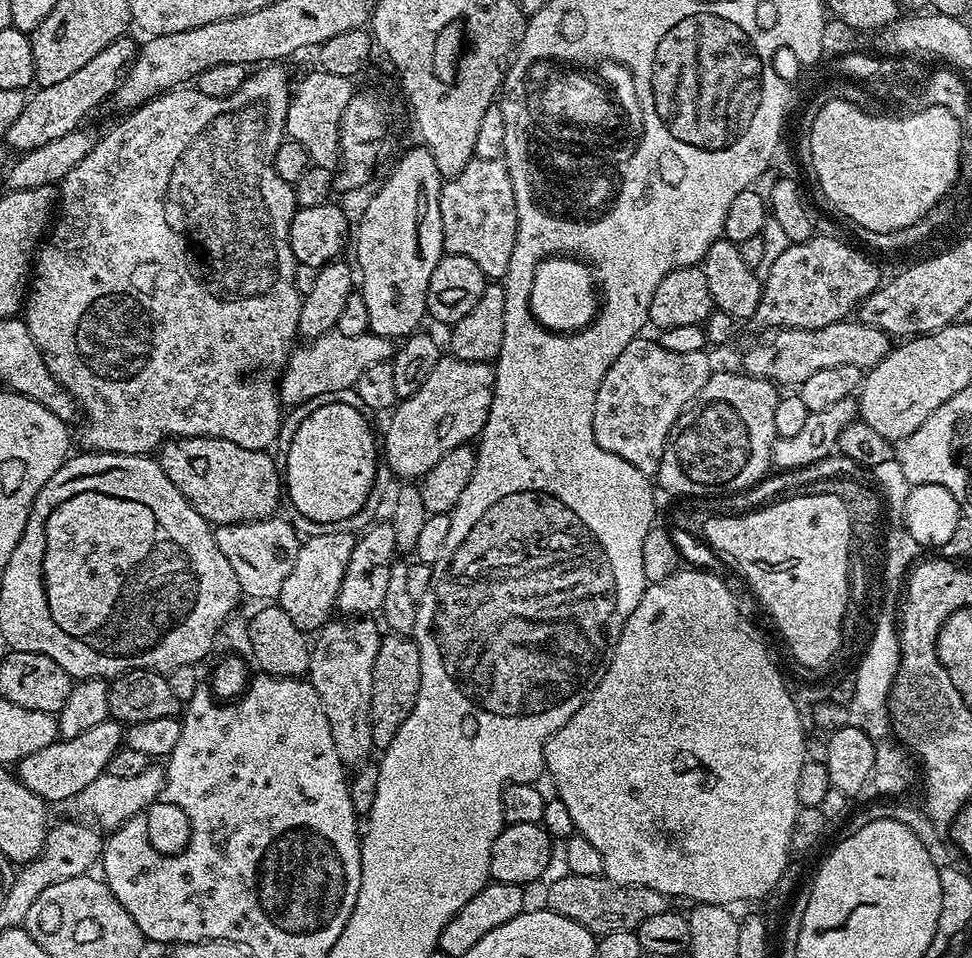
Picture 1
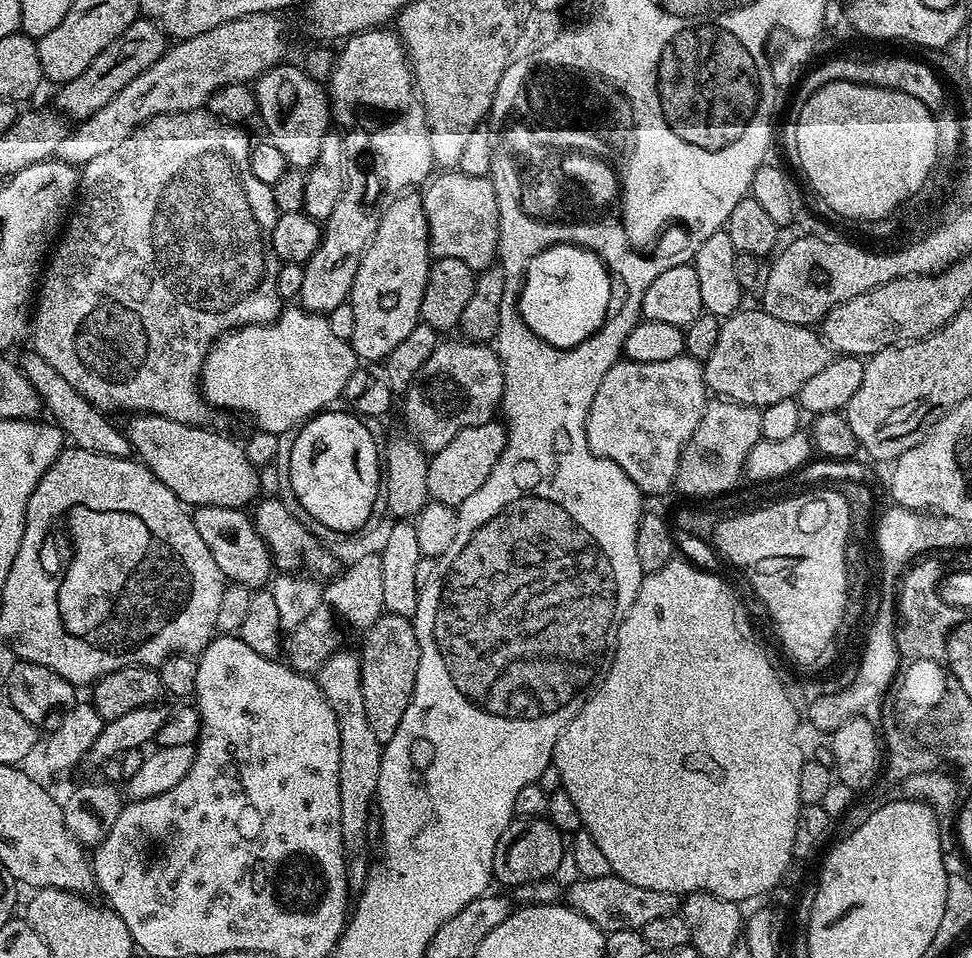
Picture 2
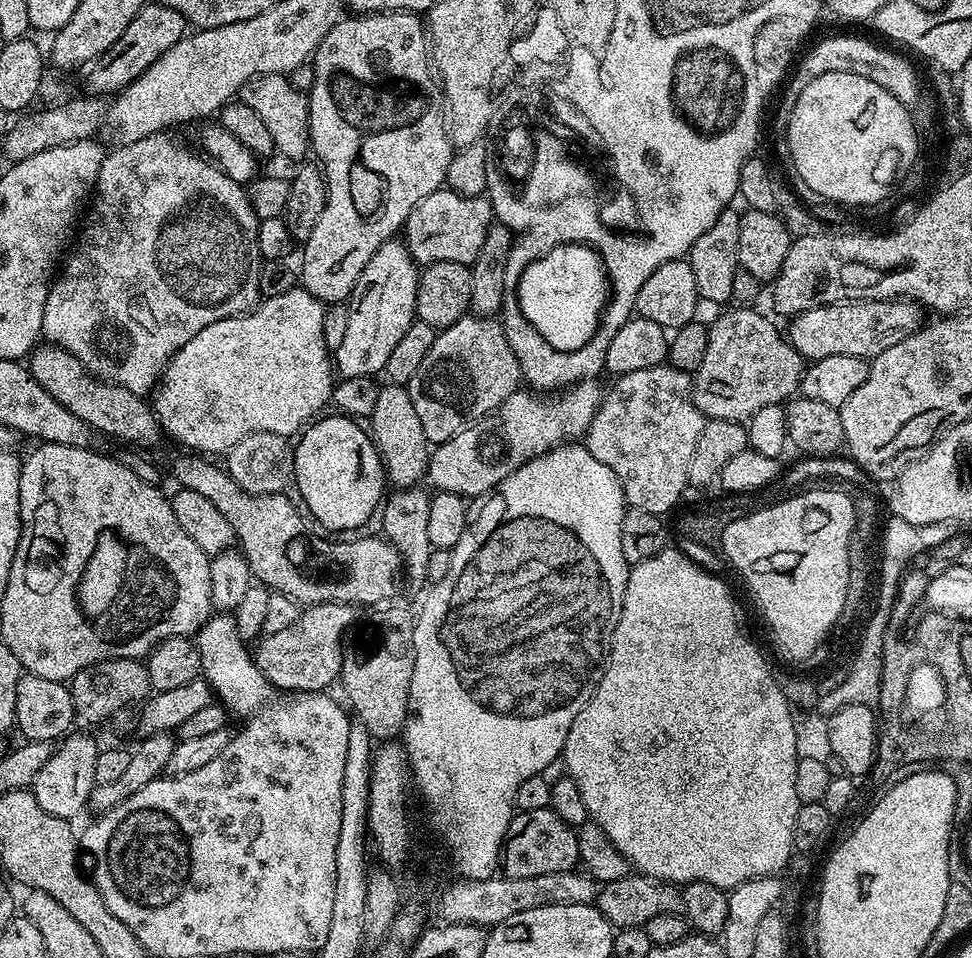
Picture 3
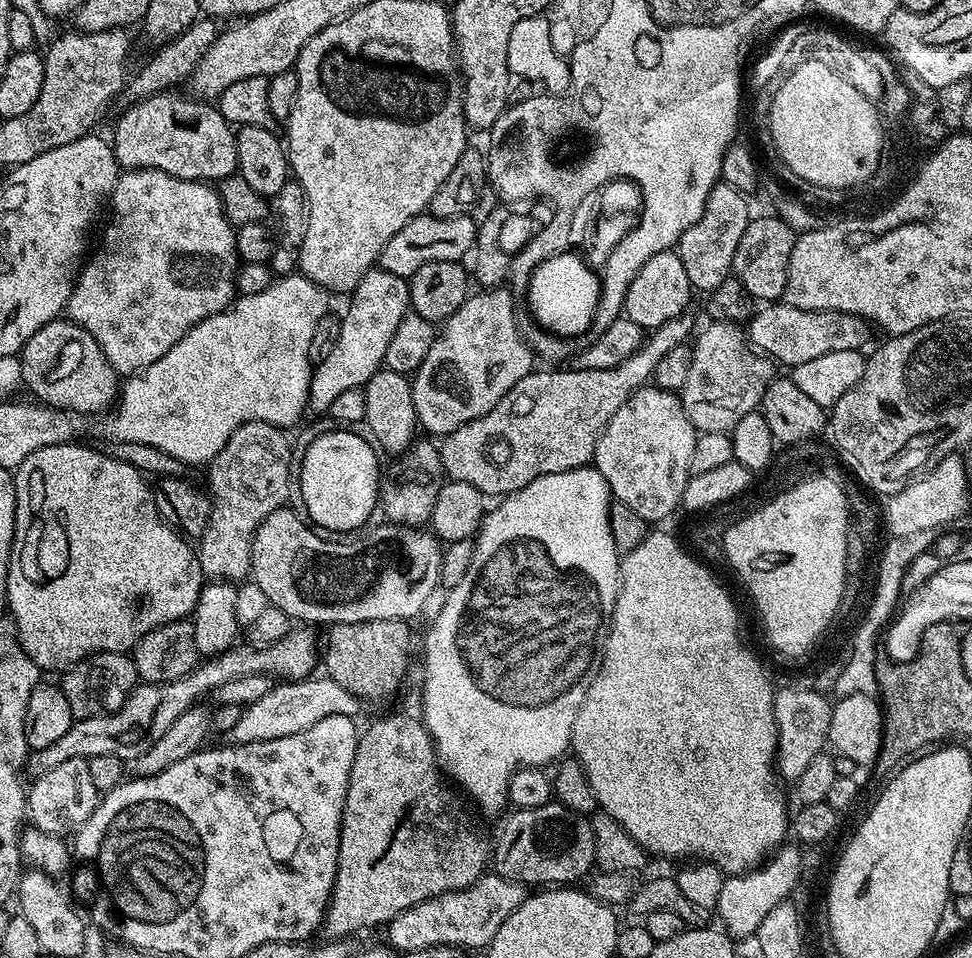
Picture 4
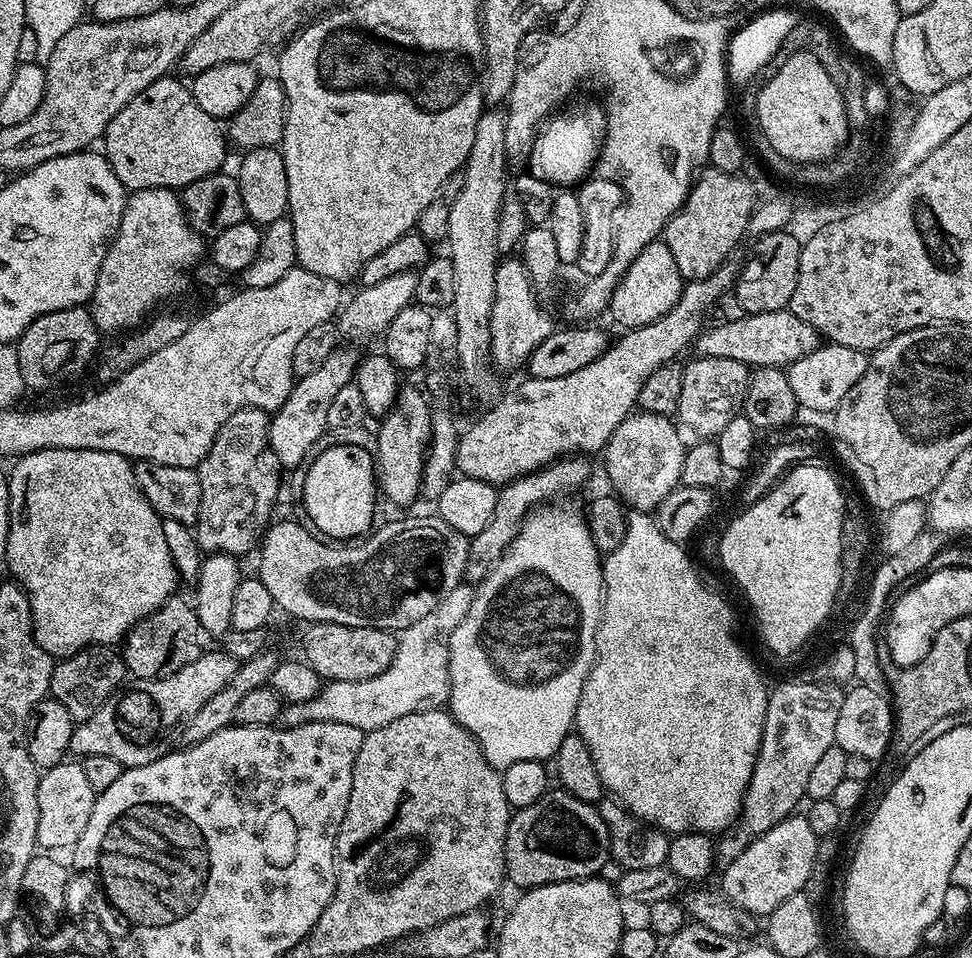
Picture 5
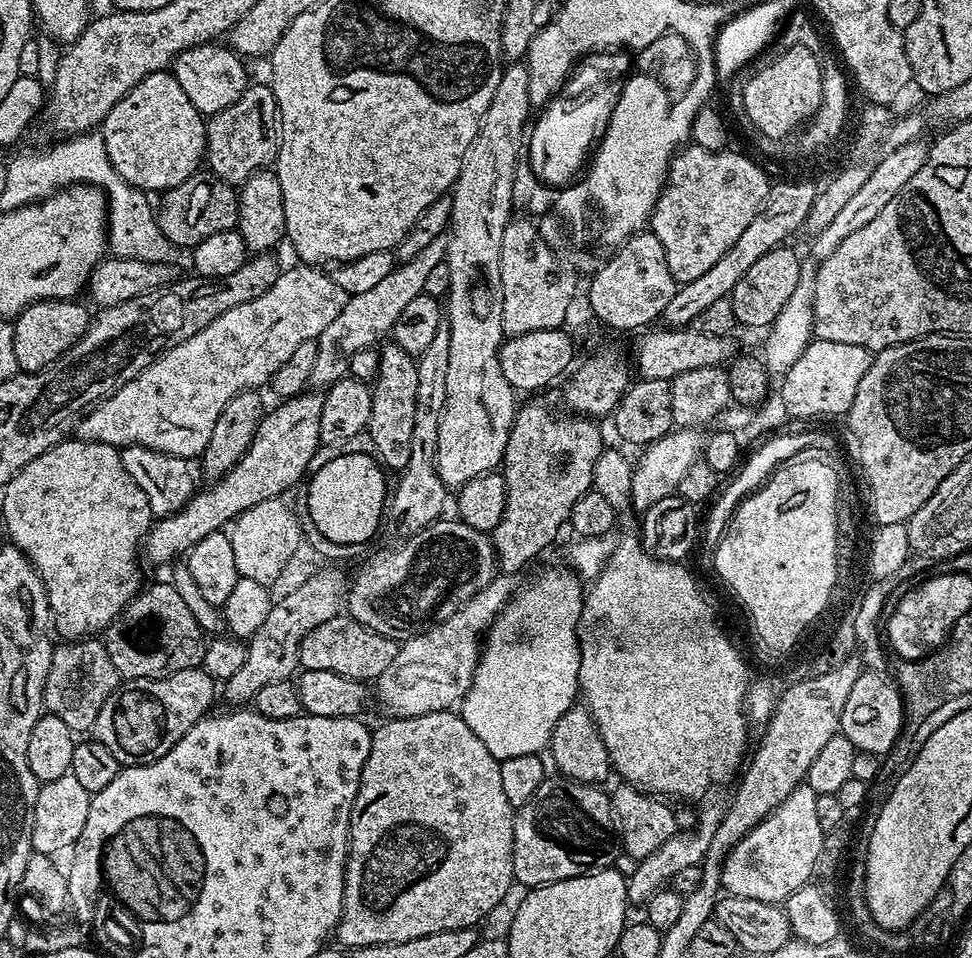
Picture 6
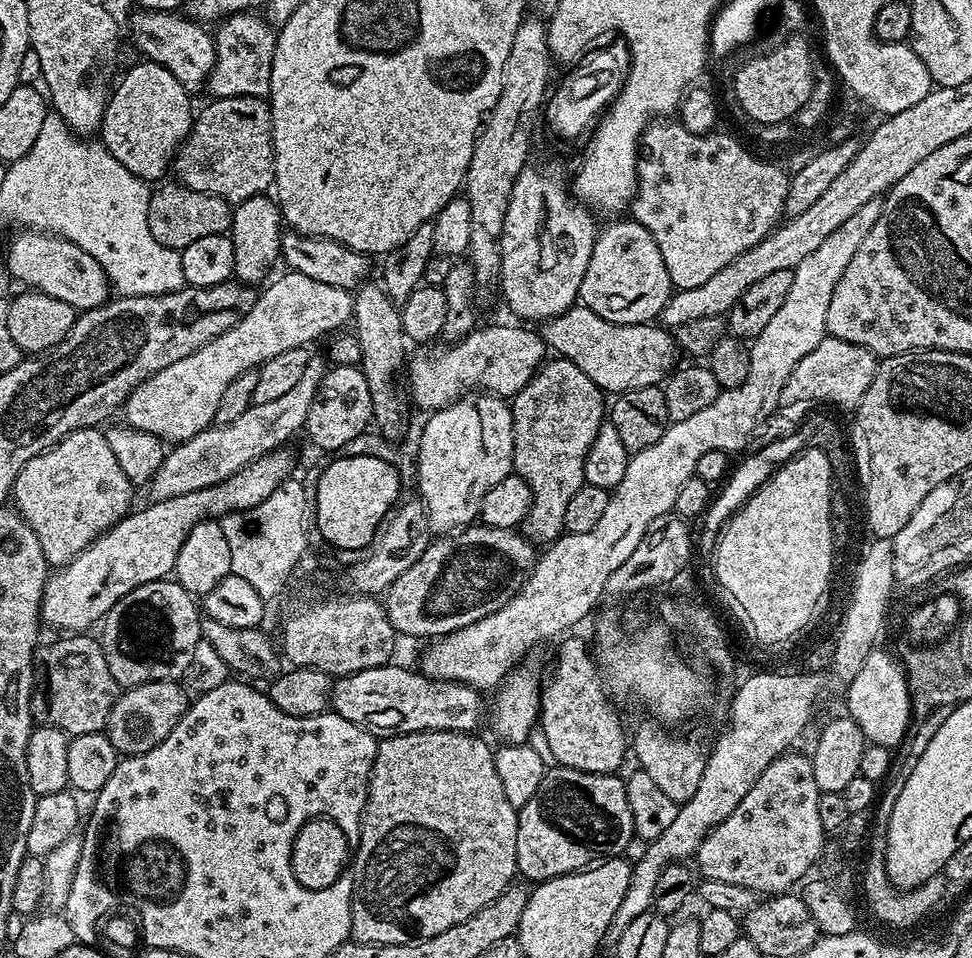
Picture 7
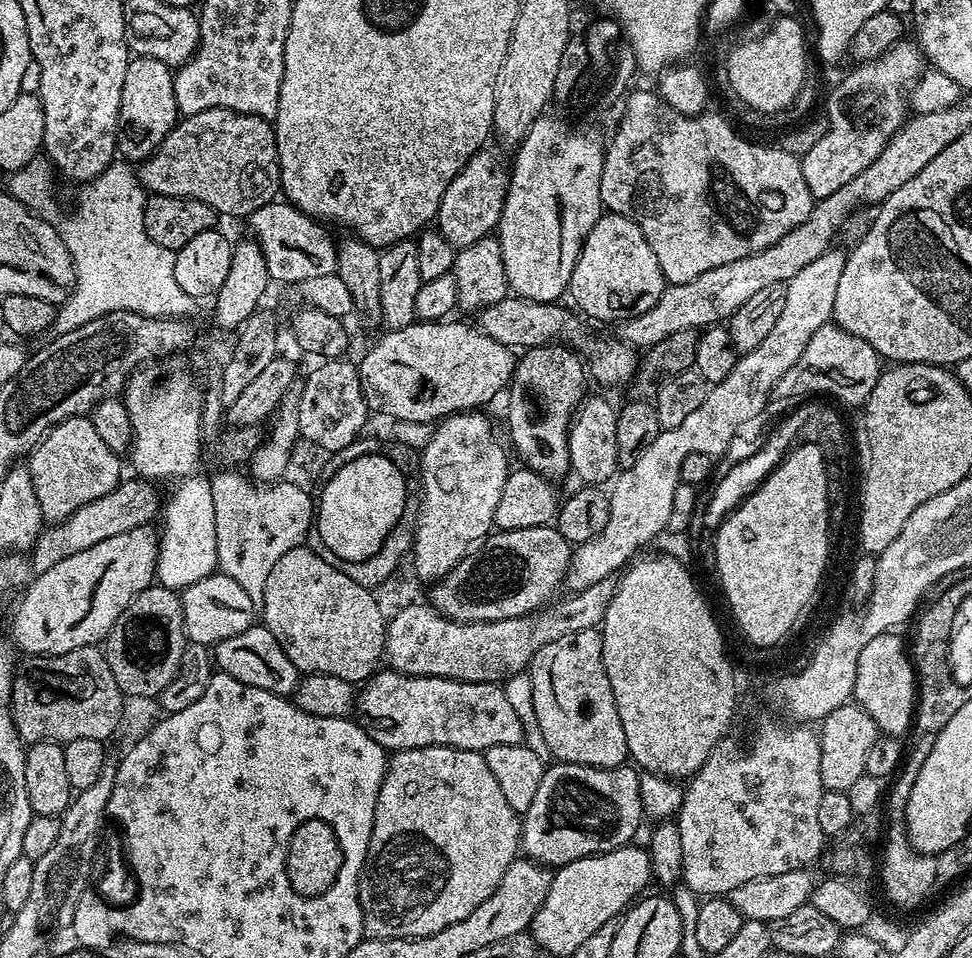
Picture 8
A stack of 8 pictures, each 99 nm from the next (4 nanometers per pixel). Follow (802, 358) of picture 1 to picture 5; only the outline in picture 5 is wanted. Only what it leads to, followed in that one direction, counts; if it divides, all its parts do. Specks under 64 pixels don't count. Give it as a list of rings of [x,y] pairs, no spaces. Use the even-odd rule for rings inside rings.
[[[696,356],[689,364],[683,365],[682,398],[678,409],[679,423],[689,428],[700,438],[719,436],[722,426],[730,422],[730,418],[741,415],[748,389],[749,365],[738,362],[734,358],[710,358]]]

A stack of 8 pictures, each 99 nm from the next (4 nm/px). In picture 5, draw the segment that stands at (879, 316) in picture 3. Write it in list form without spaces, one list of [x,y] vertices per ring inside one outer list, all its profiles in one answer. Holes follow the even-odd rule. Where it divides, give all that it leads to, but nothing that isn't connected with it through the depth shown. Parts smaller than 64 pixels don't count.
[[[774,310],[766,314],[746,314],[738,322],[720,322],[717,328],[701,331],[694,341],[696,356],[734,358],[738,362],[758,368],[783,368],[798,362],[806,354],[820,347],[822,337],[802,318],[787,310]]]

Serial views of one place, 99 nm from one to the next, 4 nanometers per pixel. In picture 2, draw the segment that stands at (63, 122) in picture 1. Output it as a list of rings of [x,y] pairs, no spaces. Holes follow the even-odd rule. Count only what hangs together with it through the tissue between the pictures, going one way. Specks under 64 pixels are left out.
[[[137,18],[130,26],[126,26],[126,30],[122,30],[118,38],[114,38],[114,42],[110,42],[110,46],[106,46],[106,50],[102,50],[102,54],[98,54],[98,58],[94,58],[94,62],[90,62],[90,66],[86,66],[82,74],[78,74],[78,78],[59,85],[57,92],[60,93],[56,96],[55,107],[72,122],[90,118],[90,114],[102,110],[102,106],[106,106],[106,102],[110,102],[110,98],[122,90],[122,86],[130,86],[138,74],[158,62],[158,58],[166,51],[164,40],[166,34],[152,20]]]

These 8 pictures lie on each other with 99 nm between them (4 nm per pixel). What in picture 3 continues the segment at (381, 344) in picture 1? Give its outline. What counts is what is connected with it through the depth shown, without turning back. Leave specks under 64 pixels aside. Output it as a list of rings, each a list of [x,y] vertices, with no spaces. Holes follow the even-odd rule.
[[[295,286],[286,290],[284,294],[278,295],[278,297],[261,299],[260,303],[251,312],[245,312],[242,316],[231,316],[225,320],[219,320],[210,326],[206,326],[206,330],[198,330],[198,334],[194,334],[194,338],[190,338],[190,342],[186,342],[186,346],[182,346],[182,350],[178,350],[172,355],[172,361],[164,369],[164,375],[160,377],[158,387],[155,389],[154,397],[156,396],[156,401],[153,399],[150,405],[153,412],[156,413],[156,421],[160,424],[163,435],[167,439],[169,436],[170,439],[185,444],[188,447],[185,449],[196,454],[212,454],[208,452],[226,454],[239,440],[255,432],[269,432],[289,438],[295,437],[317,415],[315,412],[324,403],[327,405],[332,398],[334,360],[322,338],[322,318],[324,317],[325,307],[326,305],[321,300],[314,298],[314,294],[307,292],[303,286]]]

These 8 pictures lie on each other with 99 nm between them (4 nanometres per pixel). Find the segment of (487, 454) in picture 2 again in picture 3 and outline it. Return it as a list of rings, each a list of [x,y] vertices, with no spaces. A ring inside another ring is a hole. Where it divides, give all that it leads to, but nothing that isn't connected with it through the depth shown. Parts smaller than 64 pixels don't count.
[[[585,378],[571,385],[563,394],[533,394],[528,390],[518,390],[510,394],[510,398],[506,398],[506,402],[502,402],[491,416],[483,416],[466,430],[454,434],[454,438],[431,449],[426,473],[427,483],[432,483],[436,492],[449,492],[465,498],[479,498],[491,492],[493,488],[497,488],[505,478],[514,474],[514,470],[518,470],[535,456],[547,452],[549,448],[579,441],[587,433],[602,399],[602,388],[596,383],[595,379]]]

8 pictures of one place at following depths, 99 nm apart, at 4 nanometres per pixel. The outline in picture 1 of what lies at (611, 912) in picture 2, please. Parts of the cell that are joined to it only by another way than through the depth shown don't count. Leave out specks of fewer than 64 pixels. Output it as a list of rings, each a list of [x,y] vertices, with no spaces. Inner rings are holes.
[[[571,874],[563,875],[549,886],[547,907],[562,914],[562,918],[578,922],[578,926],[586,926],[586,930],[590,930],[597,938],[614,934],[614,930],[635,932],[643,920],[654,918],[654,914],[662,914],[670,908],[669,901],[662,894],[658,894],[658,890],[615,884],[604,876],[582,878]]]

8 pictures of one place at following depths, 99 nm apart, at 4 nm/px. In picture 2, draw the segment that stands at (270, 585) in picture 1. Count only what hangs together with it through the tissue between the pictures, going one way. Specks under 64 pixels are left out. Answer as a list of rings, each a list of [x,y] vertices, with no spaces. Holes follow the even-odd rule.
[[[202,506],[192,512],[192,521],[214,562],[218,562],[218,570],[222,570],[231,583],[245,584],[249,590],[256,590],[273,579],[272,551],[258,534],[253,517],[247,511],[226,506]]]

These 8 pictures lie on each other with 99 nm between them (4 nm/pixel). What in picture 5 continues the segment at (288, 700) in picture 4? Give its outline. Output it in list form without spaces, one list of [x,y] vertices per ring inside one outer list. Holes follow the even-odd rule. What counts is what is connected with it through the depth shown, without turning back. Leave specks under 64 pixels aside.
[[[465,582],[459,584],[426,618],[414,622],[414,626],[403,629],[399,633],[396,642],[396,653],[386,666],[382,674],[365,680],[329,680],[321,687],[318,695],[306,702],[297,704],[285,703],[280,709],[279,723],[286,728],[297,728],[310,722],[342,722],[346,726],[354,726],[362,733],[378,730],[378,726],[386,726],[386,722],[394,722],[394,718],[403,718],[405,714],[414,714],[431,708],[443,709],[448,702],[448,691],[452,689],[450,674],[448,673],[448,643],[452,637],[452,631],[466,618],[466,610],[470,610],[473,585]]]

